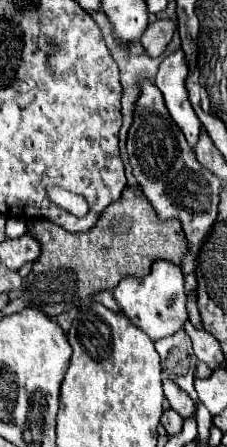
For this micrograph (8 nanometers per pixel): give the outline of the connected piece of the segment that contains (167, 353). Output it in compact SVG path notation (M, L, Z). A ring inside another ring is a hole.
M179 330L177 334L159 340L155 346L161 359L163 377L166 379L167 374L174 374L174 382L198 405L200 401L194 388L197 356L193 352L191 338Z

